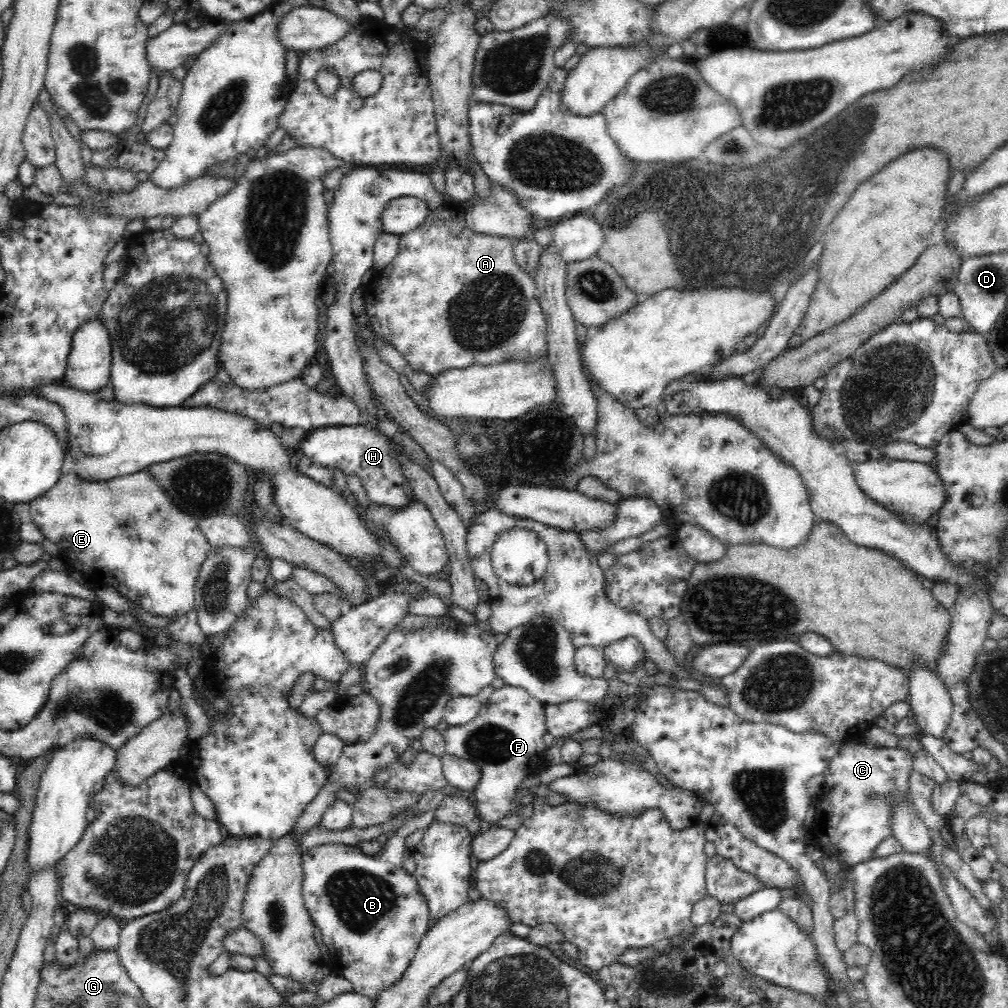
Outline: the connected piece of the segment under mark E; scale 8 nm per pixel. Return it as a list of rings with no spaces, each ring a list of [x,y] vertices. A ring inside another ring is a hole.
[[[148,471],[135,472],[131,475],[124,475],[121,477],[116,477],[107,481],[102,481],[100,483],[88,483],[80,479],[74,472],[66,475],[62,475],[61,479],[42,496],[36,498],[30,503],[32,521],[34,524],[41,528],[42,534],[48,540],[52,540],[58,545],[60,556],[65,559],[65,565],[67,566],[69,572],[80,572],[82,578],[91,585],[93,589],[96,588],[112,588],[116,590],[117,594],[124,596],[128,601],[134,602],[135,606],[142,608],[143,611],[152,613],[156,617],[162,617],[170,619],[170,622],[176,621],[184,615],[195,611],[195,586],[196,581],[199,576],[199,572],[202,563],[205,558],[210,554],[210,547],[208,546],[208,541],[201,531],[201,528],[197,525],[196,519],[194,517],[180,511],[168,494],[164,492],[162,487],[158,486],[150,473]]]

